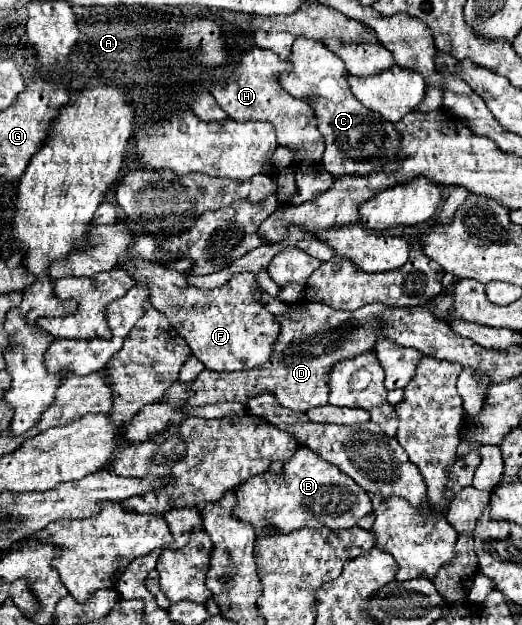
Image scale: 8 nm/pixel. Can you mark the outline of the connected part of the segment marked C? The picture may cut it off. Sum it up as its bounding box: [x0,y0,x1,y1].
[280,38,402,178]

